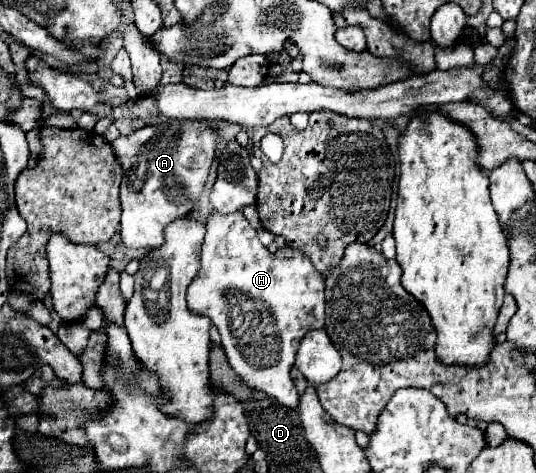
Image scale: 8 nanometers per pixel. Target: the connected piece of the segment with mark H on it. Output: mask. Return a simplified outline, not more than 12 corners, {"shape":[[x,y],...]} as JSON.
{"shape":[[213,213],[189,309],[247,387],[295,409],[301,339],[325,281]]}

